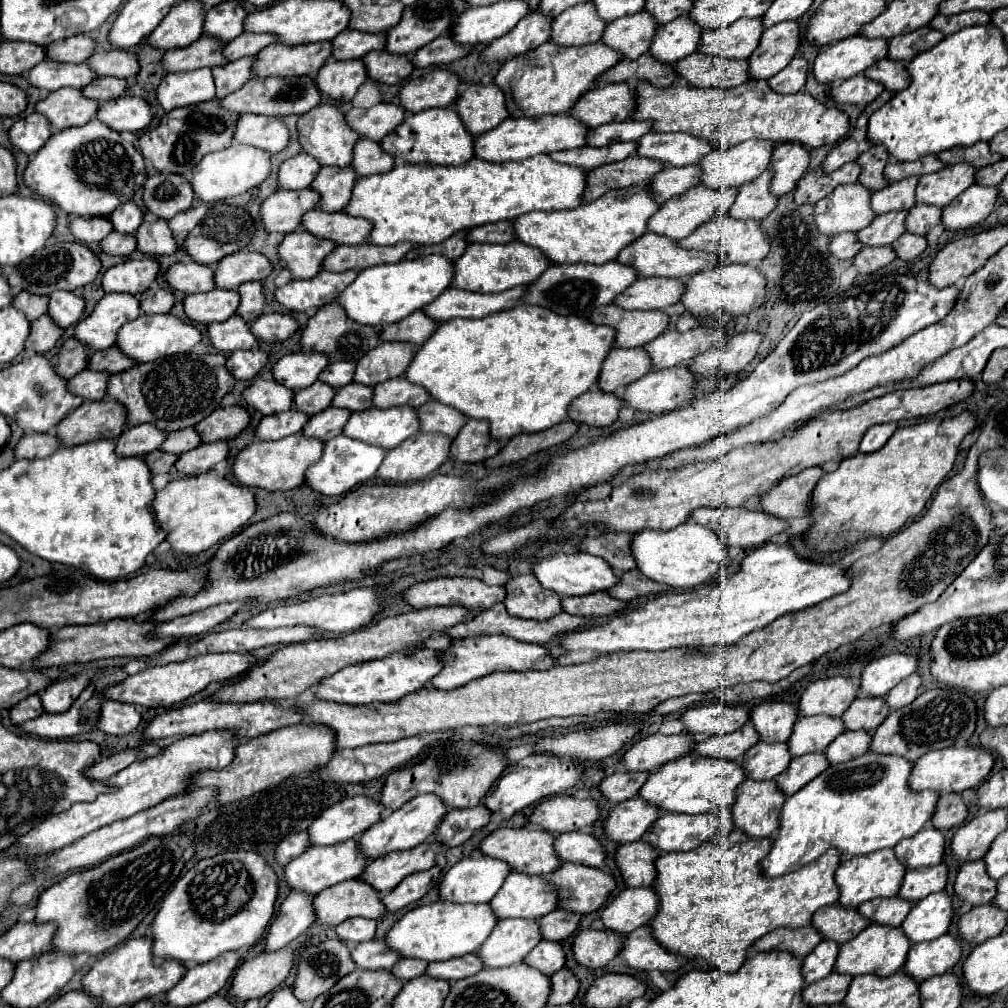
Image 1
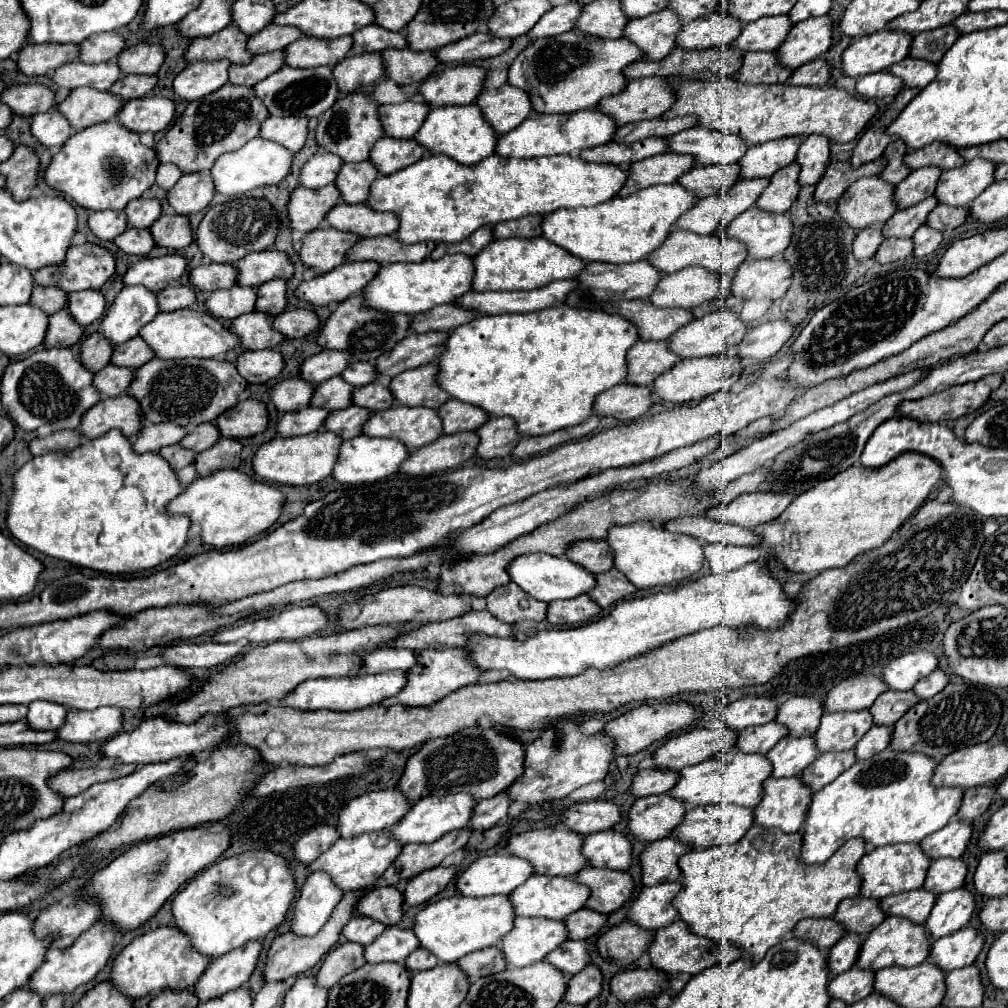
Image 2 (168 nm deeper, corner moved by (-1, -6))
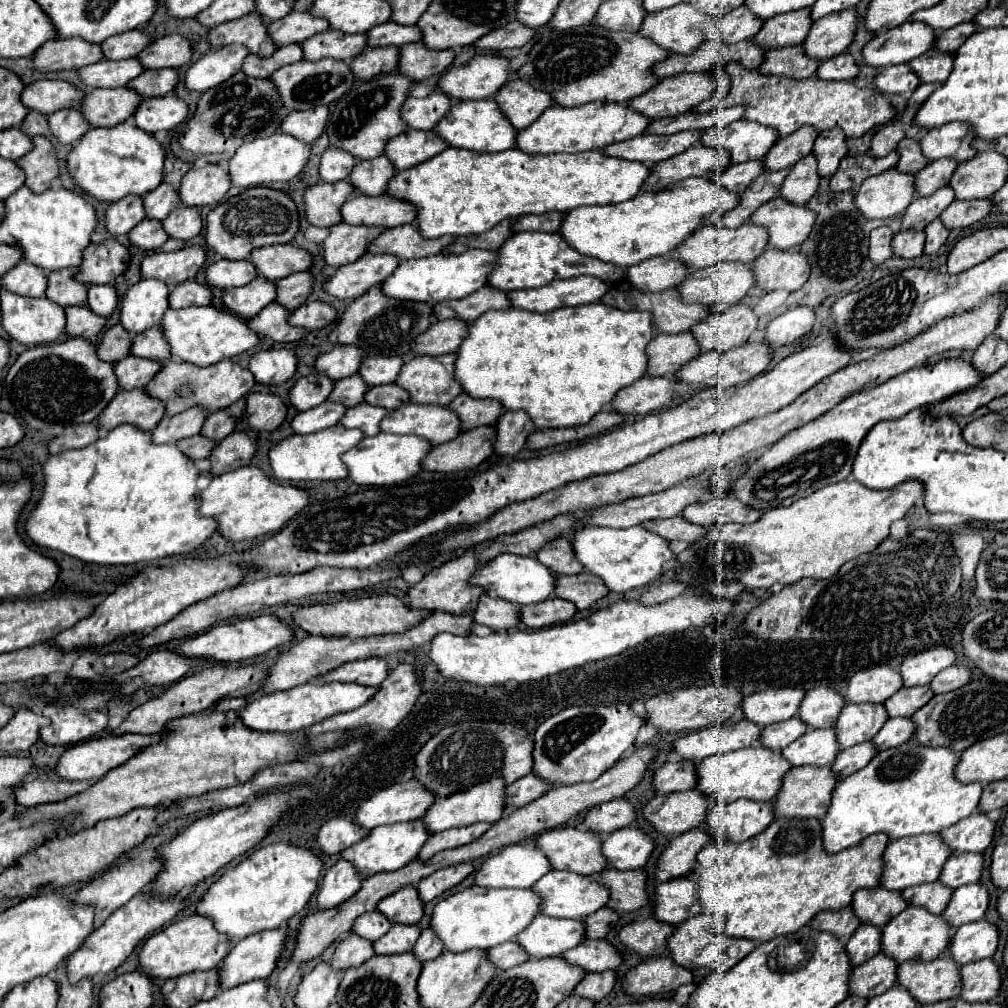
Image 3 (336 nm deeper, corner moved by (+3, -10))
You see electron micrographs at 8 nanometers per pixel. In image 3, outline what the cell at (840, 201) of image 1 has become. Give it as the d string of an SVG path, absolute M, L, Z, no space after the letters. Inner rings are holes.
M896 168L870 176L856 192L856 208L866 218L892 218L902 214L914 200L914 174L896 172Z

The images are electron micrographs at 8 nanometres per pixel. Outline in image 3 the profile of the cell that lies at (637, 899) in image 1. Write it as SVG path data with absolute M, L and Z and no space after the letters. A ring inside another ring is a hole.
M676 878L656 888L656 920L678 926L700 912L702 906L696 900L696 882L692 878Z

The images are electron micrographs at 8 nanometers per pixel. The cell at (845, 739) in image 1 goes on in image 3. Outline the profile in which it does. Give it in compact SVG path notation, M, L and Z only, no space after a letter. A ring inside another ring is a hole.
M890 718L872 742L878 746L878 750L888 750L912 740L914 730L916 724L912 724L912 718Z

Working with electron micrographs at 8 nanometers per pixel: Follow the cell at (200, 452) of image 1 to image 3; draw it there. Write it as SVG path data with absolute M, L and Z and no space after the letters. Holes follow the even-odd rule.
M238 430L232 432L228 438L218 442L216 448L212 450L210 472L214 476L218 476L218 474L224 474L224 472L248 466L252 456L256 454L256 448L258 448L258 444L250 434L238 432Z

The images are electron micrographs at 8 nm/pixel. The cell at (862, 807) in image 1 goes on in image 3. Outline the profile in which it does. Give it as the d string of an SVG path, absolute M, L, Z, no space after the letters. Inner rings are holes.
M916 740L906 742L900 748L878 752L866 768L840 780L834 788L832 804L822 820L826 852L836 854L878 832L884 832L890 838L942 832L944 828L970 816L978 808L984 786L980 782L958 782L954 776L958 760L960 754L954 754L952 748L922 746L916 744Z

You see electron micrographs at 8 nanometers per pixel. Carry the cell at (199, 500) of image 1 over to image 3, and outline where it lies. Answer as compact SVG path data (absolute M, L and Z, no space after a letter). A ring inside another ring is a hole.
M244 466L228 474L214 476L212 484L200 494L200 514L216 518L220 534L232 542L252 540L258 536L278 532L306 504L308 504L306 488L298 488L290 482L268 478L256 466Z

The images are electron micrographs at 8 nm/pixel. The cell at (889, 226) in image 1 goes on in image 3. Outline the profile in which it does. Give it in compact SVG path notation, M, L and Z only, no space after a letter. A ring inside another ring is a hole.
M944 186L936 190L928 198L914 198L914 202L908 206L904 212L902 220L902 230L914 228L914 230L924 230L932 220L936 220L950 204L954 202L954 192L950 186Z

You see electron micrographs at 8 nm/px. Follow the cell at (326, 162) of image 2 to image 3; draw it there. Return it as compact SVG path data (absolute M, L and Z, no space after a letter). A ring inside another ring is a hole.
M328 148L322 154L320 176L324 182L338 182L348 178L354 166L356 166L356 158L350 152L344 152L340 148Z

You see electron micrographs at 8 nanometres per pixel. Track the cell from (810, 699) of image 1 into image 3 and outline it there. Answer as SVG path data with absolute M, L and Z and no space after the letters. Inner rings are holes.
M876 666L870 670L856 672L848 684L846 702L854 704L876 704L888 700L894 692L902 688L902 676L892 666Z

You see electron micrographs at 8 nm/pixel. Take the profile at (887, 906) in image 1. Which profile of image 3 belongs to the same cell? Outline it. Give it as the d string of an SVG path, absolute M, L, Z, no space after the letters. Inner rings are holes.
M936 880L932 884L920 884L920 886L906 888L902 892L902 896L910 904L928 908L932 914L942 914L944 908L948 906L948 900L952 898L952 892L954 892L952 888L948 888L948 886L940 884L940 880Z

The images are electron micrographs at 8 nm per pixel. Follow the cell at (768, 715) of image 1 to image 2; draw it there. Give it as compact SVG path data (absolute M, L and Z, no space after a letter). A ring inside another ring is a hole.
M792 696L790 700L778 706L776 722L788 728L790 738L810 736L818 728L822 712L824 710L820 700L810 696Z

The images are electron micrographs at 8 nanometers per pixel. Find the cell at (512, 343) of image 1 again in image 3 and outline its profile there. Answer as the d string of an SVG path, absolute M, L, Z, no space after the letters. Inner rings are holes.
M602 302L596 304L584 304L584 306L576 306L576 308L558 308L546 314L538 314L538 312L528 312L528 310L520 310L520 308L508 308L508 310L490 310L484 316L480 316L478 320L474 320L470 324L470 334L468 338L462 342L462 346L458 348L458 358L456 358L456 380L462 384L464 392L470 394L472 398L494 398L500 400L502 406L506 410L526 410L528 416L534 420L538 430L546 430L546 428L566 428L566 426L578 426L578 424L586 424L590 422L590 418L594 414L598 414L600 410L608 408L608 404L612 402L612 398L616 396L616 392L620 388L630 386L632 382L640 380L646 370L648 370L648 354L646 354L646 346L648 342L654 338L654 322L652 322L652 314L650 312L640 312L640 310L618 310L612 306L606 306Z

